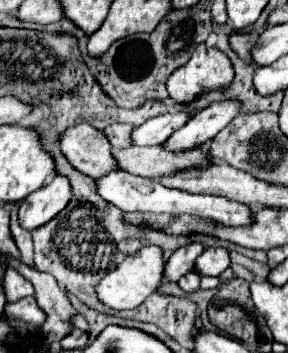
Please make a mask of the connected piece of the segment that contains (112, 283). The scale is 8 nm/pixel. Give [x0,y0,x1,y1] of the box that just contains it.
[96,247,164,311]

